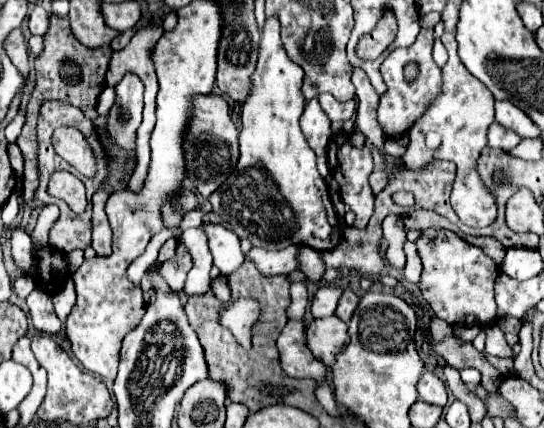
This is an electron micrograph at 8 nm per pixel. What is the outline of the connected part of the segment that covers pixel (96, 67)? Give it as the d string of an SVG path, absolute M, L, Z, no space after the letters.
M50 17L50 29L44 37L44 51L36 57L34 67L36 67L36 87L30 95L28 101L28 119L22 127L22 133L18 135L16 145L22 149L22 155L26 159L24 163L24 179L22 179L22 189L24 189L24 199L32 199L36 187L38 187L38 175L36 175L36 153L38 153L38 145L36 145L36 119L38 119L38 111L40 105L46 99L60 99L66 101L78 109L82 109L84 115L88 117L96 117L96 99L104 89L104 75L108 69L108 61L110 61L112 49L86 49L70 31L70 23L68 19L58 19L58 17Z

